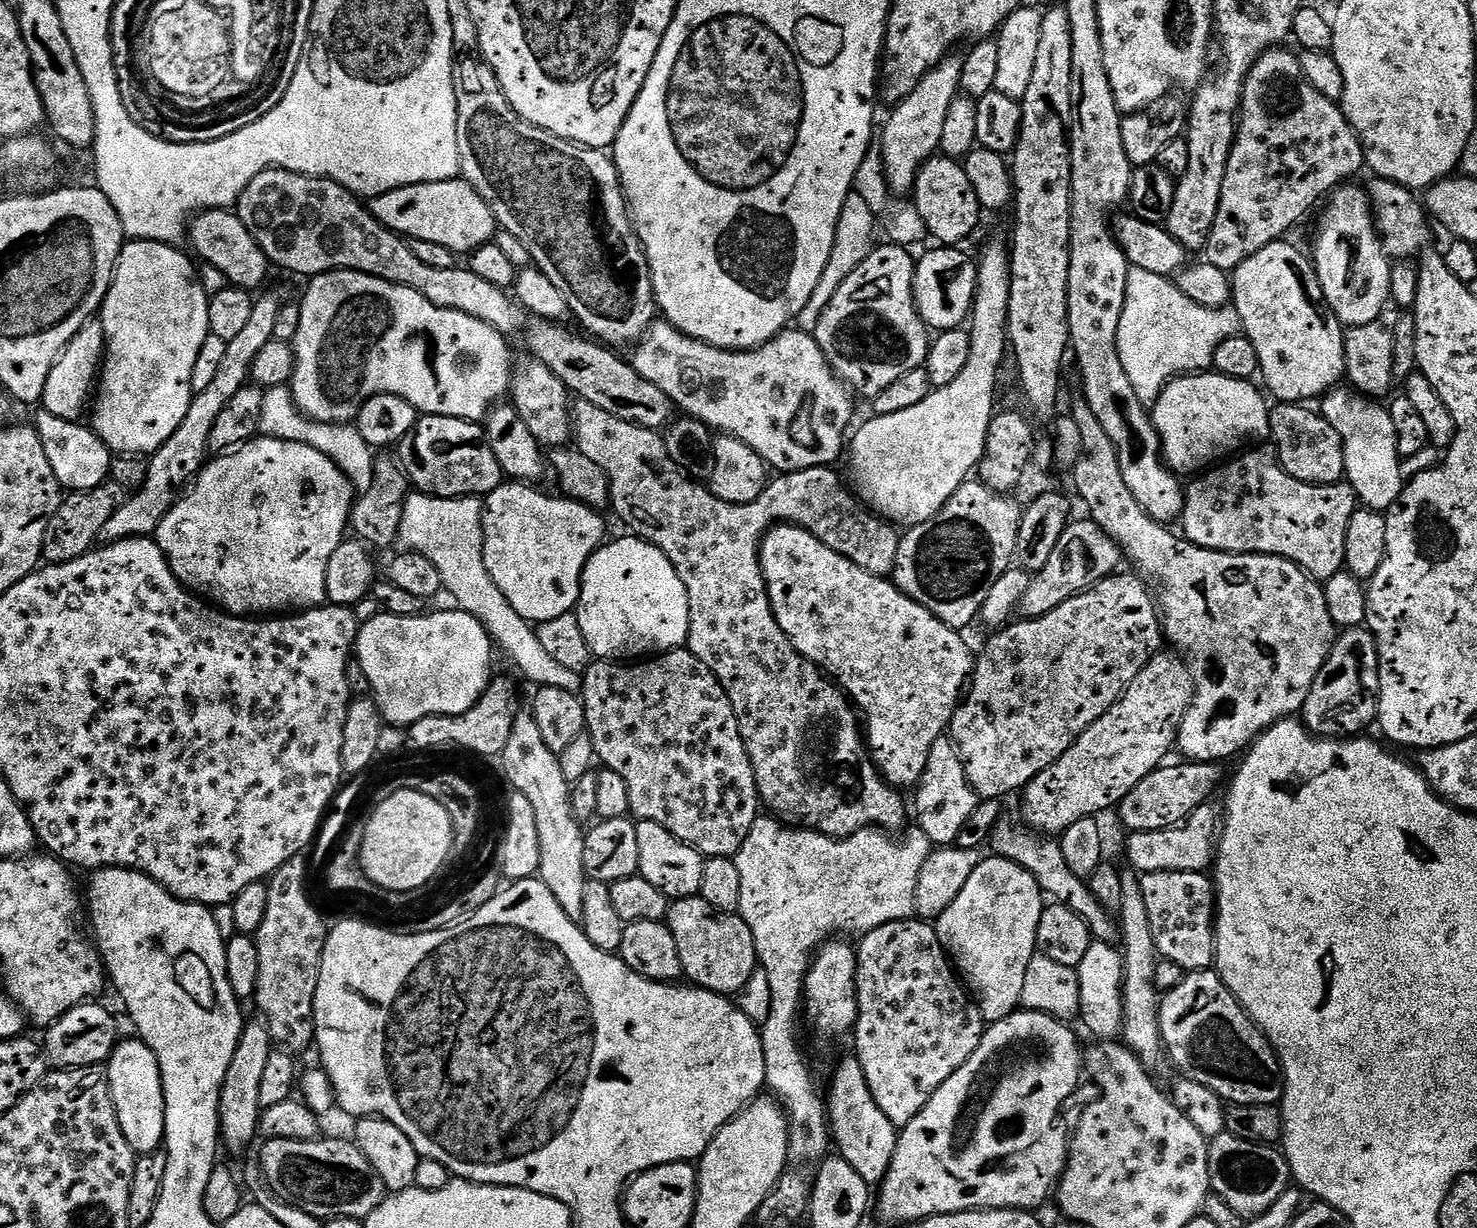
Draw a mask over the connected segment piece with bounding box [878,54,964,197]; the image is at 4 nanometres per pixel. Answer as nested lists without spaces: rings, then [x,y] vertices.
[[[949,54],[944,57],[934,70],[930,70],[914,86],[914,90],[905,100],[891,109],[888,121],[884,124],[884,133],[879,133],[878,143],[881,146],[881,158],[884,160],[885,178],[888,186],[898,197],[907,197],[916,185],[918,170],[940,152],[942,129],[946,123],[946,114],[950,111],[950,102],[961,95],[960,79],[962,78],[963,59],[959,55]]]

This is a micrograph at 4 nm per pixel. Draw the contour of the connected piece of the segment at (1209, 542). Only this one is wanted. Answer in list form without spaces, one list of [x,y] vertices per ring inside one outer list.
[[[1244,450],[1223,462],[1207,469],[1203,474],[1197,475],[1191,481],[1192,485],[1187,485],[1184,494],[1184,511],[1182,513],[1182,535],[1185,540],[1191,544],[1197,544],[1200,548],[1209,548],[1215,552],[1234,552],[1237,554],[1255,554],[1257,556],[1281,556],[1287,560],[1292,560],[1300,568],[1304,569],[1309,576],[1317,581],[1323,582],[1328,580],[1334,574],[1338,574],[1344,568],[1344,555],[1346,554],[1346,530],[1350,526],[1350,518],[1355,514],[1358,501],[1356,491],[1353,490],[1346,482],[1339,484],[1307,484],[1298,482],[1286,470],[1280,466],[1280,461],[1276,459],[1276,453],[1272,450],[1268,452],[1252,452],[1253,450]]]

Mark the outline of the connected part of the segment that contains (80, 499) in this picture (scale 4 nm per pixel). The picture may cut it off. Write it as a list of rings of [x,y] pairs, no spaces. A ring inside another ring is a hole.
[[[111,478],[89,492],[78,492],[61,499],[58,510],[48,520],[46,538],[42,542],[43,559],[48,564],[74,562],[74,558],[92,551],[102,534],[102,526],[124,505],[126,489]]]

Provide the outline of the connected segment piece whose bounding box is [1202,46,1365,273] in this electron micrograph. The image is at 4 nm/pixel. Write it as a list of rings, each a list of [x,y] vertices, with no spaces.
[[[1277,46],[1269,48],[1256,59],[1256,65],[1250,70],[1250,74],[1244,83],[1244,94],[1240,99],[1240,111],[1238,113],[1238,123],[1236,125],[1236,141],[1230,150],[1230,158],[1226,162],[1226,178],[1222,178],[1222,198],[1218,202],[1218,214],[1214,218],[1214,226],[1208,235],[1206,246],[1202,249],[1207,263],[1218,266],[1223,272],[1231,273],[1242,262],[1246,262],[1246,258],[1250,258],[1250,254],[1258,254],[1258,250],[1262,250],[1266,246],[1270,246],[1276,240],[1283,240],[1289,234],[1288,231],[1319,202],[1320,199],[1327,197],[1333,190],[1341,187],[1351,176],[1356,176],[1365,167],[1364,163],[1364,147],[1360,144],[1358,134],[1350,126],[1350,122],[1344,116],[1337,101],[1330,98],[1322,98],[1322,94],[1318,94],[1318,90],[1314,90],[1314,86],[1310,86],[1310,82],[1306,82],[1306,74],[1300,65],[1299,55],[1294,51],[1287,52],[1287,47]]]

